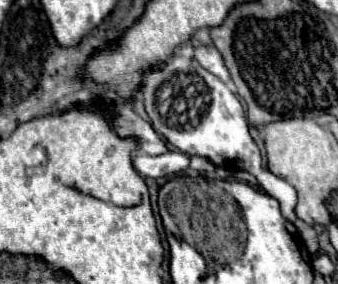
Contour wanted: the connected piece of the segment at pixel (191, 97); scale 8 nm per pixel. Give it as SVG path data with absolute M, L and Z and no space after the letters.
M172 56L166 64L162 64L160 68L156 70L150 70L146 72L144 76L144 86L140 90L140 98L146 106L146 112L152 120L152 126L154 130L164 136L170 144L174 144L180 152L186 152L190 156L202 156L202 158L208 158L212 164L216 166L224 166L226 170L246 170L250 172L252 176L258 178L258 182L264 186L266 194L274 196L280 204L280 210L282 210L282 216L290 222L296 220L296 214L294 214L294 208L296 208L296 190L294 186L290 186L284 178L278 178L278 176L272 176L270 172L266 172L262 168L262 154L256 146L256 142L252 140L250 136L250 130L248 130L248 120L246 120L246 112L240 104L240 100L236 98L236 94L220 80L216 78L214 74L210 74L208 70L204 70L194 58L192 60L186 60L182 56Z

